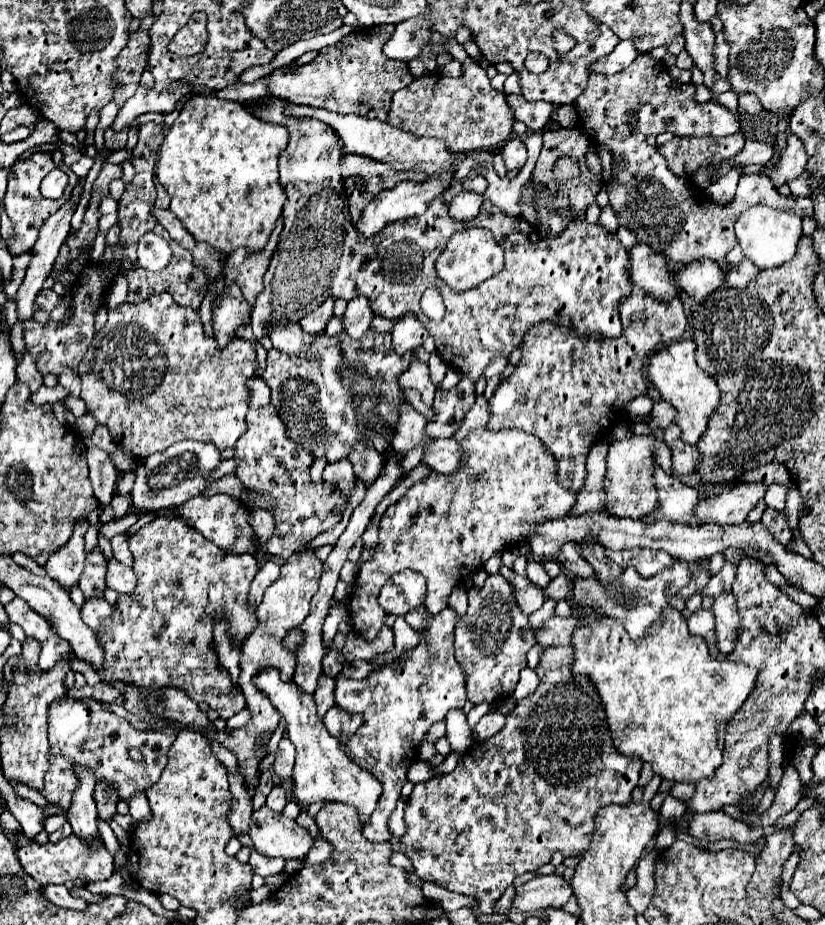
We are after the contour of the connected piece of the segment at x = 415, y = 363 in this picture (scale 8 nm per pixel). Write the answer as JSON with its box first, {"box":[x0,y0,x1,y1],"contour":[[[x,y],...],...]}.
{"box":[399,354,435,406],"contour":[[[415,354],[411,358],[411,366],[399,376],[399,386],[401,388],[417,388],[423,402],[427,406],[433,404],[433,396],[435,396],[435,386],[431,384],[429,378],[429,368],[425,362],[421,362]]]}

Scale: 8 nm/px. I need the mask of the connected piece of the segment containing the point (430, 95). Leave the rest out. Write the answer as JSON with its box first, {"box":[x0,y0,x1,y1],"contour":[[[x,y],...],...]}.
{"box":[387,32,515,154],"contour":[[[432,32],[431,41],[445,46],[453,59],[463,65],[461,78],[447,78],[437,76],[433,84],[433,76],[417,78],[411,86],[395,92],[391,110],[387,114],[387,122],[399,130],[417,134],[417,136],[431,136],[447,140],[447,146],[455,154],[467,154],[475,150],[491,150],[499,146],[502,141],[510,139],[515,118],[511,116],[511,108],[505,102],[505,94],[495,92],[489,86],[489,78],[485,70],[469,58],[465,50],[455,40],[447,40],[438,32]]]}

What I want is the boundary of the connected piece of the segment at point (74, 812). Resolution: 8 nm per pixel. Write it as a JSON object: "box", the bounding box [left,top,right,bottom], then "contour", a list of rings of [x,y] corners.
{"box":[67,764,99,842],"contour":[[[75,764],[75,774],[79,776],[79,788],[75,788],[75,796],[71,798],[67,822],[71,824],[73,832],[79,838],[93,842],[95,836],[99,834],[95,800],[93,800],[93,790],[97,780],[95,776],[91,776],[91,770],[79,768],[79,764]]]}

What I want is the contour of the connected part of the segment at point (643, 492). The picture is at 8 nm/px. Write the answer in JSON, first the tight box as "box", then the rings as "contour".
{"box":[603,434,657,518],"contour":[[[653,434],[647,436],[631,436],[619,442],[613,442],[607,450],[607,484],[603,484],[605,492],[605,506],[609,512],[615,514],[615,506],[619,512],[625,512],[623,516],[633,518],[633,510],[639,506],[639,518],[653,512],[657,508],[657,490],[653,486],[653,464],[655,458],[651,454],[651,446],[657,438]]]}

